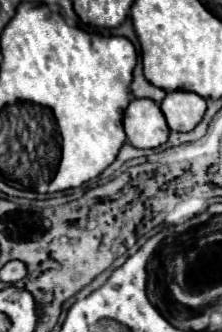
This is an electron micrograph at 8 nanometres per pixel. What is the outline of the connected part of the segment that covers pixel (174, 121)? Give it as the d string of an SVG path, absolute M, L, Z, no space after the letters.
M169 91L161 101L161 111L171 131L193 131L193 127L203 119L205 109L205 99L189 91Z

